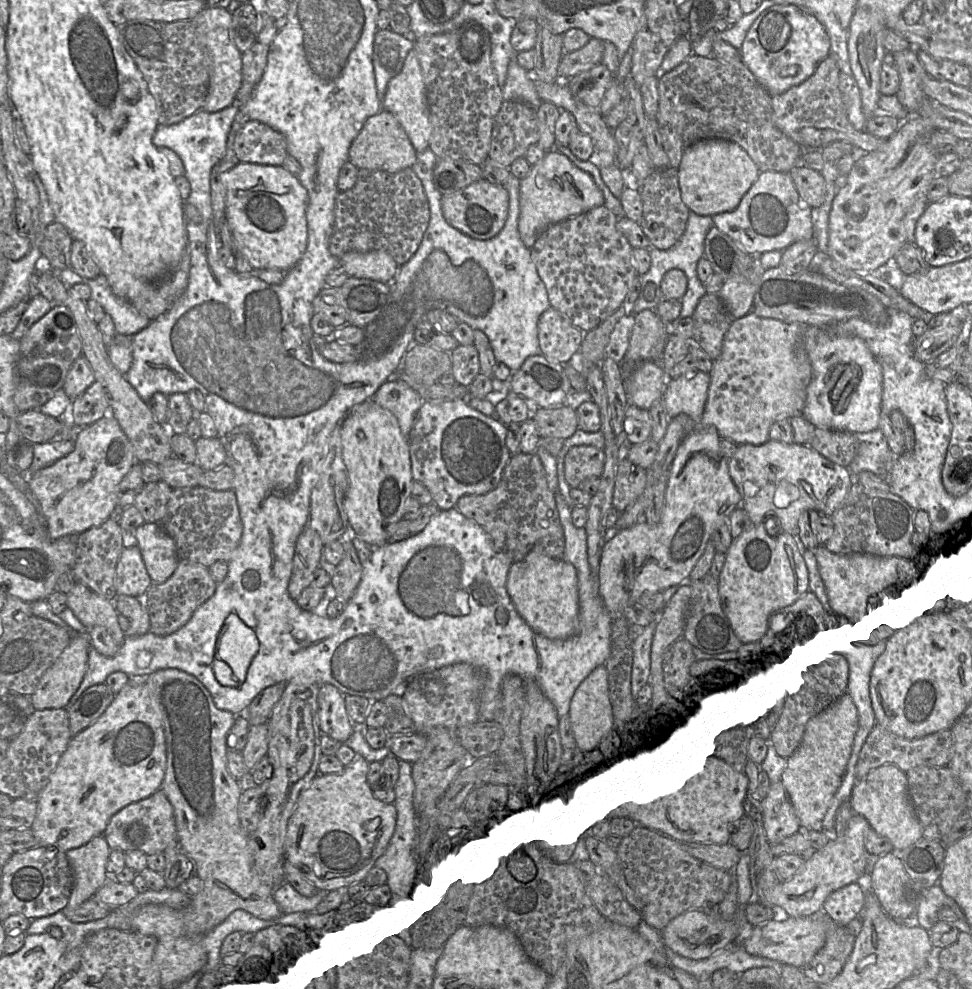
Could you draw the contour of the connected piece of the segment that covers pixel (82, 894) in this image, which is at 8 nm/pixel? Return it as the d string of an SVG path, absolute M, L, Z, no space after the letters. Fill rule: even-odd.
M100 835L83 846L65 852L74 877L69 907L79 907L91 899L104 884L107 878L106 865L110 851L106 839Z

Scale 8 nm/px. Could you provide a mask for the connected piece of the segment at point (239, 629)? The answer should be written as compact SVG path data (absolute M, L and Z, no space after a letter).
M230 613L220 630L217 657L231 668L239 684L245 681L258 649L259 641L255 632L239 616Z

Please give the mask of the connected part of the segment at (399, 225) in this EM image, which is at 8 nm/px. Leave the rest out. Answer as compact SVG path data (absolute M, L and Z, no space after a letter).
M405 168L396 173L358 169L354 187L339 191L336 197L329 250L338 259L351 250L362 253L383 250L401 266L417 251L429 220L428 199L412 168Z

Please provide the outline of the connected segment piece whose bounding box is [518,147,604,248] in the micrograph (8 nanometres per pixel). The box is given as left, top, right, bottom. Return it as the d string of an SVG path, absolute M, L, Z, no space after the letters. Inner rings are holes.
M550 149L544 157L535 165L530 167L528 174L520 180L518 232L524 245L531 248L539 234L549 225L574 217L578 214L591 210L604 204L602 191L595 184L593 178L587 172L578 168L568 157Z

